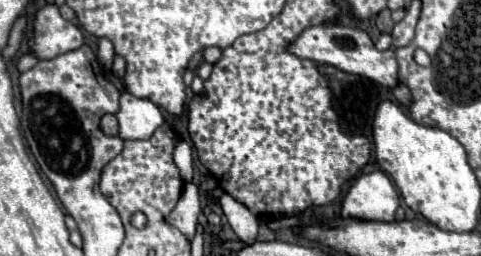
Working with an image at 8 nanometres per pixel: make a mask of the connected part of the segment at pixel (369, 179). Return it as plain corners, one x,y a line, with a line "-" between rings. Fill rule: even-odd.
371,171
359,175
349,187
341,215
361,219
393,221
399,207
399,191
383,171

